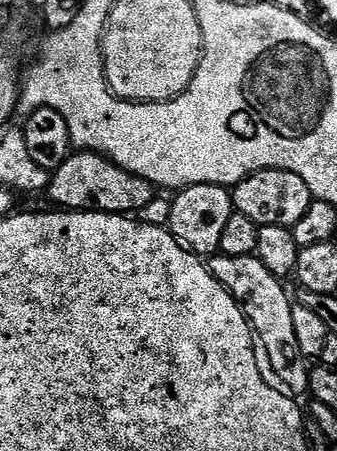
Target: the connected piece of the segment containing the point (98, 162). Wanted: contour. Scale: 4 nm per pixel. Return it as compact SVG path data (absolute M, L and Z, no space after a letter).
M77 151L70 154L61 165L52 172L47 195L54 199L58 208L67 211L102 211L108 215L127 215L141 213L144 207L153 203L155 188L143 177L127 173L110 159L104 159L93 151Z

